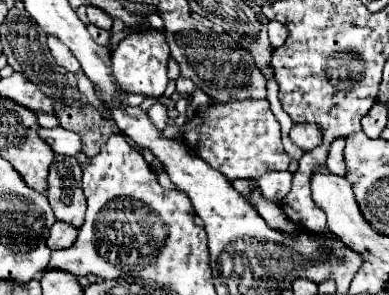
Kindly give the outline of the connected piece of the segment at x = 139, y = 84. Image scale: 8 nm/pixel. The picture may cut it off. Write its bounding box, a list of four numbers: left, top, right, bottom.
[112,30,170,96]

